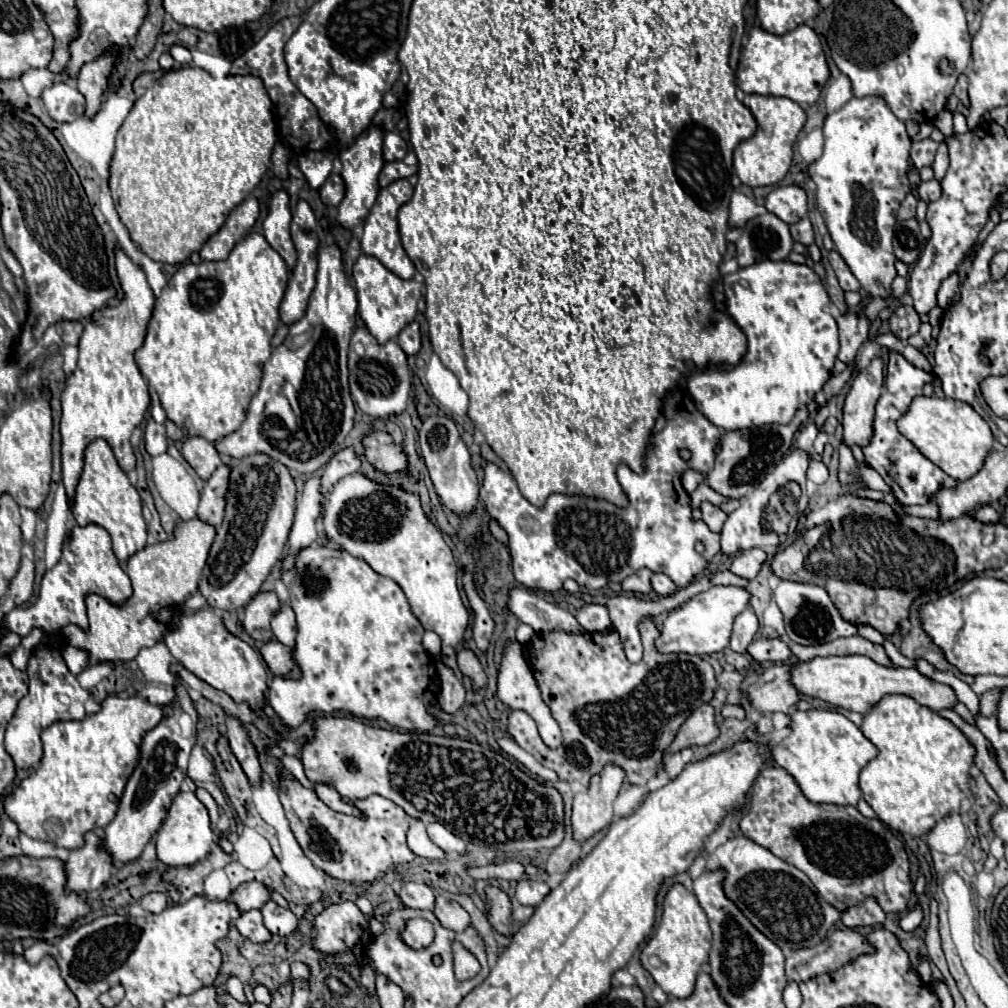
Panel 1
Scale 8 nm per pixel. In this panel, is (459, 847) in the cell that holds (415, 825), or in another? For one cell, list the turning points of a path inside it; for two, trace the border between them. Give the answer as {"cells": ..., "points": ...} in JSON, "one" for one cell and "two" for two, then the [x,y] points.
{"cells":"two","points":[[426,824],[426,831],[428,837],[436,845],[438,845],[440,849],[443,849],[449,856]]}

